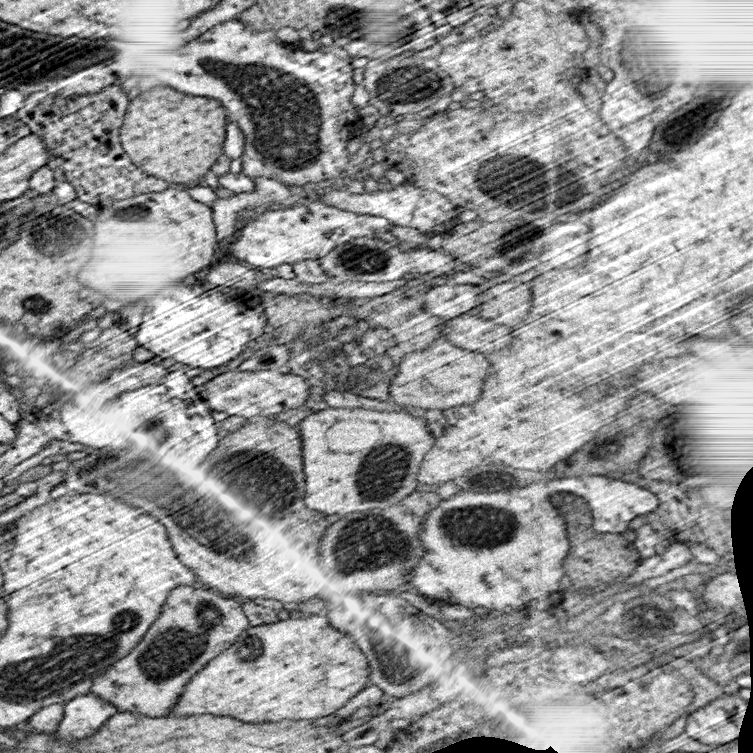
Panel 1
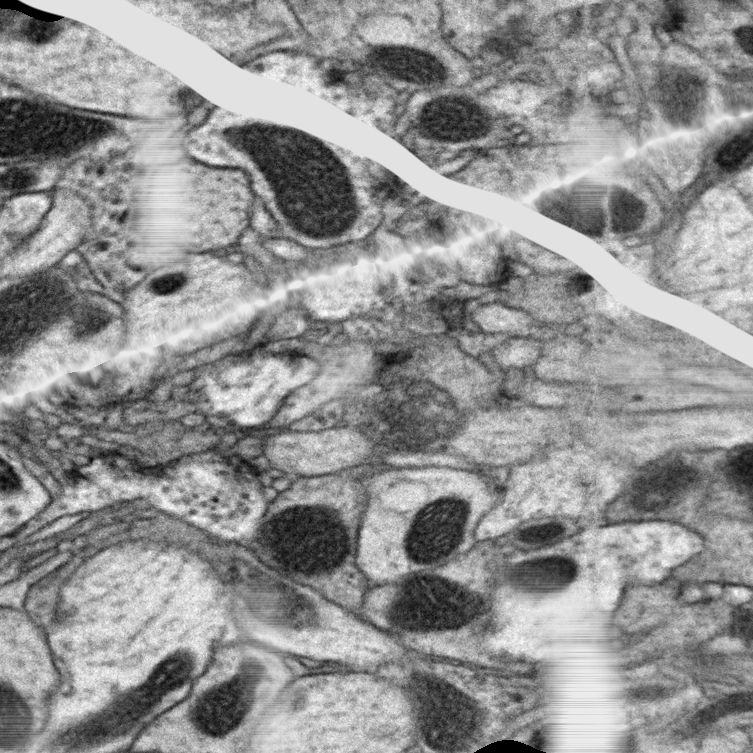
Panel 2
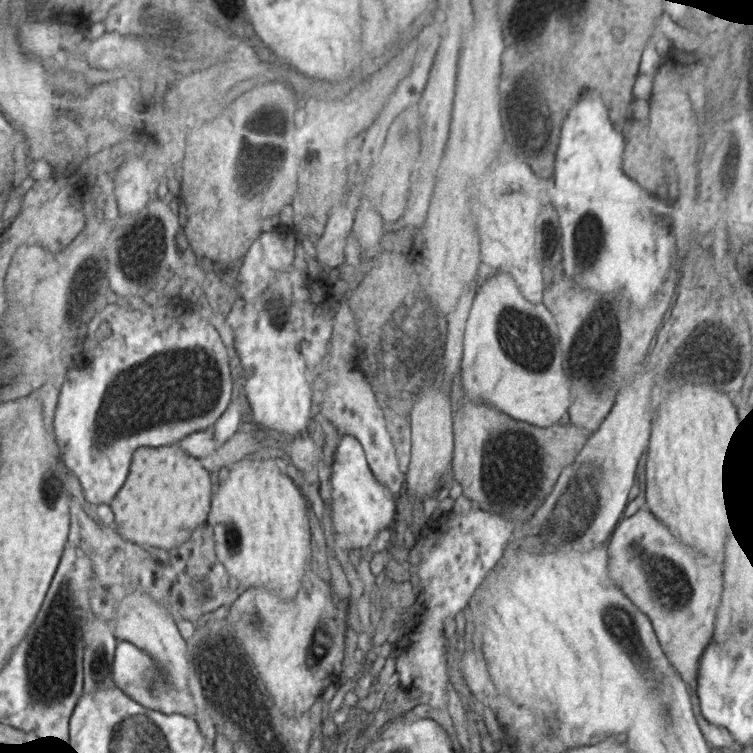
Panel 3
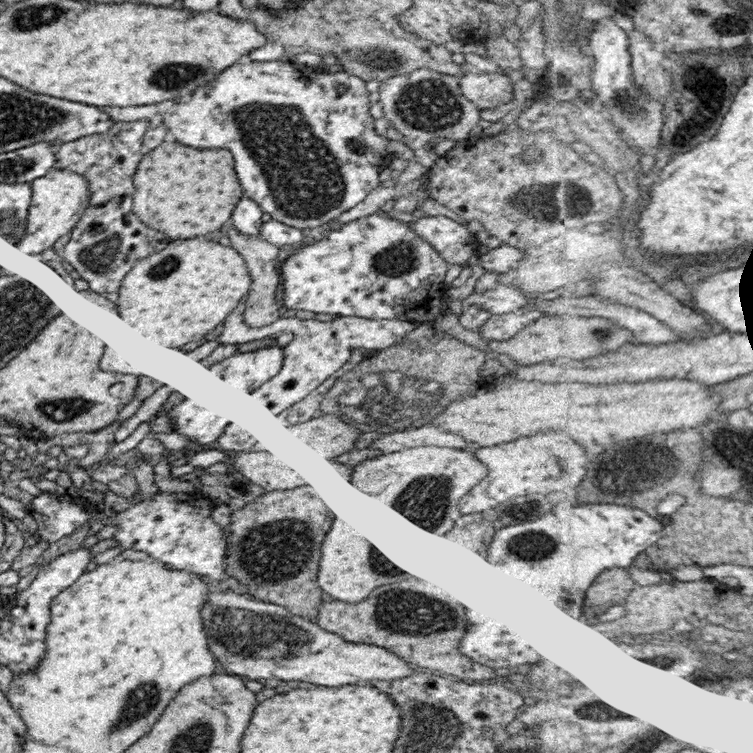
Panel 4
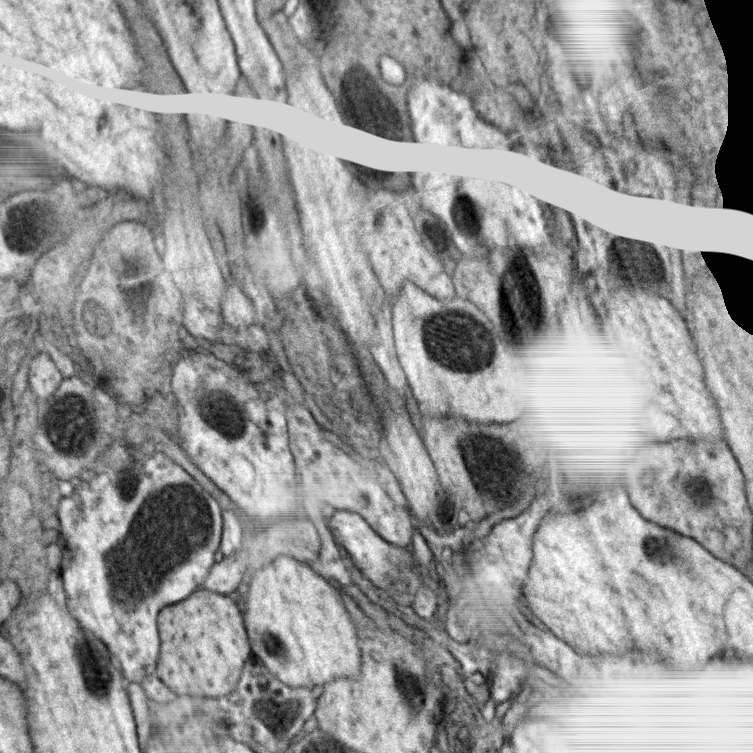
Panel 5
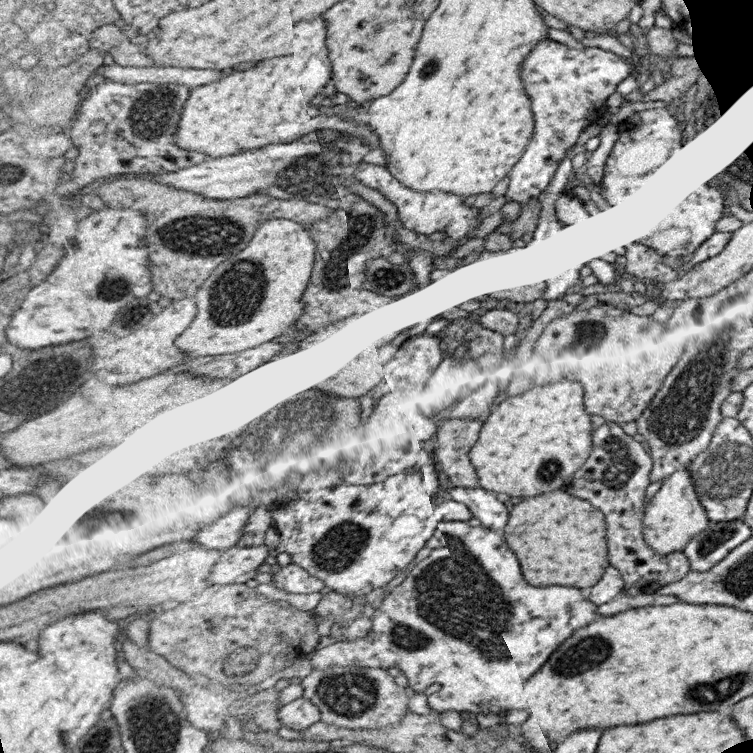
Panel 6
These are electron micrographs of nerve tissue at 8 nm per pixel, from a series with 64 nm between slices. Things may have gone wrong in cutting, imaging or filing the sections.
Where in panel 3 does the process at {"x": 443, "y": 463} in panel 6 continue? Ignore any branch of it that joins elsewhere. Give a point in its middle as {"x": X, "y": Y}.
{"x": 303, "y": 450}

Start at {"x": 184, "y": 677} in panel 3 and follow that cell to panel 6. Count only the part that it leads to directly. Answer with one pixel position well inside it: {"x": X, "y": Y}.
{"x": 673, "y": 516}

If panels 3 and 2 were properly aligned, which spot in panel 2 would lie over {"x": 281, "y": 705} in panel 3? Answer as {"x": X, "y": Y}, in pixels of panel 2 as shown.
{"x": 15, "y": 365}

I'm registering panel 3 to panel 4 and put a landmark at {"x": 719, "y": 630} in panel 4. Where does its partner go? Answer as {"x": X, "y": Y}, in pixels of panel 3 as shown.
{"x": 711, "y": 74}

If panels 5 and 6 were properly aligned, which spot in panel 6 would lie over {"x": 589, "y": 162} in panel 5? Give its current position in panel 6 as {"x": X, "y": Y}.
{"x": 94, "y": 168}

